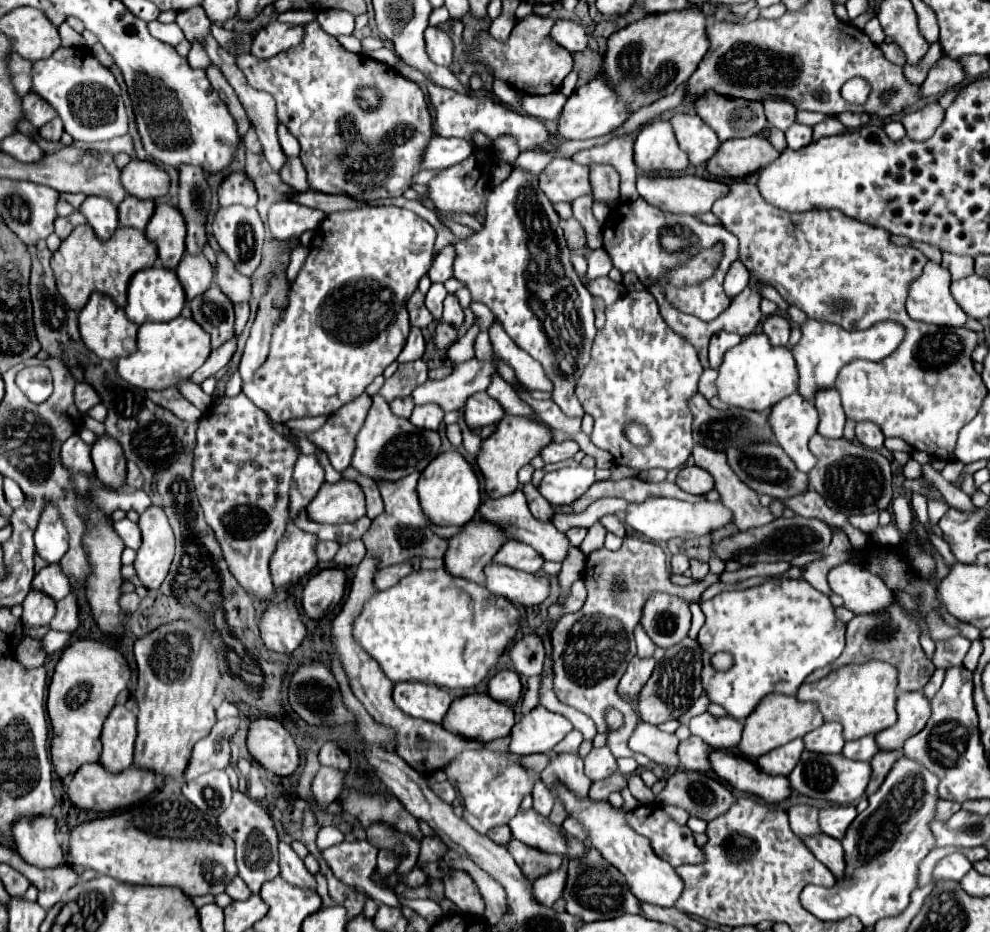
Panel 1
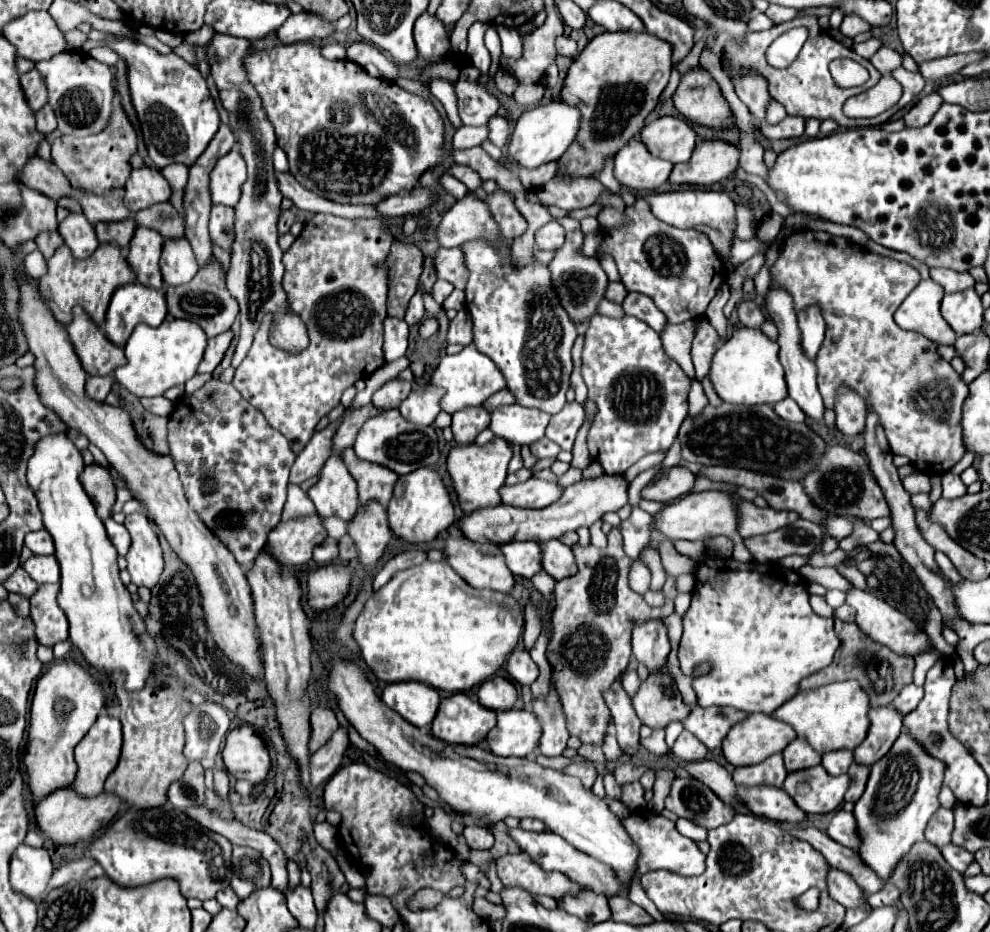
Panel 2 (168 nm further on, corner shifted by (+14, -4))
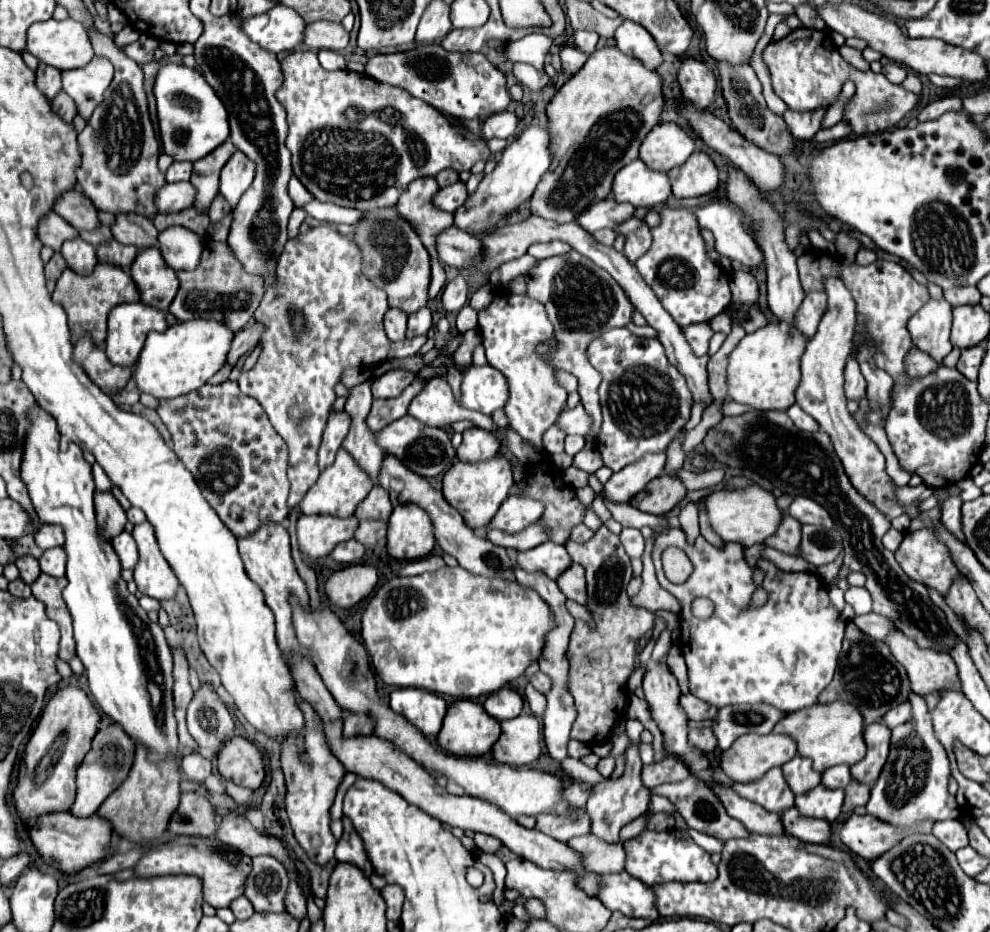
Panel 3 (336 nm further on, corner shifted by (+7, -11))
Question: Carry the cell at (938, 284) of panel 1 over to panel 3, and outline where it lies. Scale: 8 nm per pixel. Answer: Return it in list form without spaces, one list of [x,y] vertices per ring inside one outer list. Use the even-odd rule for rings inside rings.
[[[945,298],[941,300],[927,300],[919,312],[909,318],[909,334],[913,344],[927,352],[931,358],[941,362],[953,348],[949,340],[951,330],[951,304]]]

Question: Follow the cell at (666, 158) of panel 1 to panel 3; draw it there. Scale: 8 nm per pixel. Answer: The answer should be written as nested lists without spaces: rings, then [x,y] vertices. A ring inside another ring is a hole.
[[[633,160],[615,174],[613,196],[617,202],[631,202],[635,208],[653,208],[671,194],[671,182],[665,172],[655,172],[643,160]]]

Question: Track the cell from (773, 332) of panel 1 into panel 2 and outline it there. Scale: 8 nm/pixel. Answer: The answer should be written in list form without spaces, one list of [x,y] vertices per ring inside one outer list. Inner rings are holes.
[[[752,299],[740,301],[736,311],[738,311],[738,317],[740,317],[742,325],[746,325],[746,327],[760,327],[760,323],[764,321],[764,315],[762,315],[760,307]]]

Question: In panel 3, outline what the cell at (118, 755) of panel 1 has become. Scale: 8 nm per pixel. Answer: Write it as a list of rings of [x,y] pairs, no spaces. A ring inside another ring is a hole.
[[[109,724],[107,728],[101,728],[97,736],[93,738],[93,746],[89,754],[85,756],[83,764],[77,770],[77,798],[71,806],[71,812],[75,816],[91,816],[99,810],[103,800],[127,778],[135,756],[135,742],[131,736],[125,734],[125,730],[119,724]]]

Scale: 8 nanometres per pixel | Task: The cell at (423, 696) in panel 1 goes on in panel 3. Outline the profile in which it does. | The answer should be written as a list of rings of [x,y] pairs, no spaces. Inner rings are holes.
[[[397,688],[391,692],[389,704],[391,710],[403,714],[425,736],[435,736],[441,730],[441,722],[447,712],[447,702],[429,690]]]

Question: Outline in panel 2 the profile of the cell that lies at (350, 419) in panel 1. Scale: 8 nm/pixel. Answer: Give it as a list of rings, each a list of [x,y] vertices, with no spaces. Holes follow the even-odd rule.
[[[372,403],[366,405],[366,407],[356,409],[356,411],[352,411],[352,413],[342,421],[342,425],[340,425],[338,431],[336,431],[332,451],[334,451],[336,455],[340,455],[340,451],[342,451],[344,447],[354,445],[354,439],[356,439],[356,435],[358,435],[358,431],[360,431],[362,423],[366,423],[370,417],[374,417],[374,415],[378,415],[378,413],[380,413],[380,409],[374,407]]]

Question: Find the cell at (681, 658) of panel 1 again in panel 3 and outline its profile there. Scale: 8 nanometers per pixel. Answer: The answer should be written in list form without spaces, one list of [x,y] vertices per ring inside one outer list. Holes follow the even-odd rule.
[[[687,694],[687,696],[681,696],[679,698],[679,706],[683,708],[683,712],[687,714],[689,720],[713,720],[715,714],[717,714],[717,708],[713,708],[711,704],[695,698],[693,694]]]

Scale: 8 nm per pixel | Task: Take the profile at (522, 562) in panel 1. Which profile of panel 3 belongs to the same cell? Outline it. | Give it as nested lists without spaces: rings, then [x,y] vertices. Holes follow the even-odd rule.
[[[545,542],[537,548],[519,552],[517,566],[529,574],[545,574],[547,578],[555,580],[567,566],[571,564],[571,558],[565,550],[565,546],[555,542]]]

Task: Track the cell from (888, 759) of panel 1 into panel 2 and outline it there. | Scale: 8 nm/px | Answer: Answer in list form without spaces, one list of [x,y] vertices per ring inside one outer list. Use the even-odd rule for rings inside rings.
[[[852,763],[852,767],[848,769],[848,775],[850,775],[850,787],[844,795],[844,801],[852,801],[856,803],[856,799],[860,799],[860,795],[864,793],[864,787],[866,787],[866,779],[868,779],[868,767],[864,765],[858,765],[858,763]]]

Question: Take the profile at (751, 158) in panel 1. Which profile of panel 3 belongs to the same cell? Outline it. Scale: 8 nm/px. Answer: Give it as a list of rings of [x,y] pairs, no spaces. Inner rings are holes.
[[[693,152],[683,166],[669,170],[667,174],[675,198],[703,196],[713,192],[719,184],[719,168],[705,152]]]

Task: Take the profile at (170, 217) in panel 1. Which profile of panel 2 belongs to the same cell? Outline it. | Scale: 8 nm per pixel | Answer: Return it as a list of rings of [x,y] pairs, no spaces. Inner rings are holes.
[[[138,227],[130,241],[126,261],[136,273],[138,283],[142,283],[144,287],[154,287],[154,289],[164,287],[158,267],[162,245],[164,245],[164,237],[148,227]]]

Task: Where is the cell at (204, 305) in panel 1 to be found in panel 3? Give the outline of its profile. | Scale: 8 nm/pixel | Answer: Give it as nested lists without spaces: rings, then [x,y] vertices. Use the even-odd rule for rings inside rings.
[[[205,242],[205,250],[201,256],[201,264],[193,272],[177,272],[179,276],[179,292],[169,306],[169,312],[185,322],[185,320],[217,320],[225,322],[225,326],[233,332],[239,332],[257,310],[263,298],[263,286],[259,278],[243,272],[241,264],[235,260],[227,242]]]

